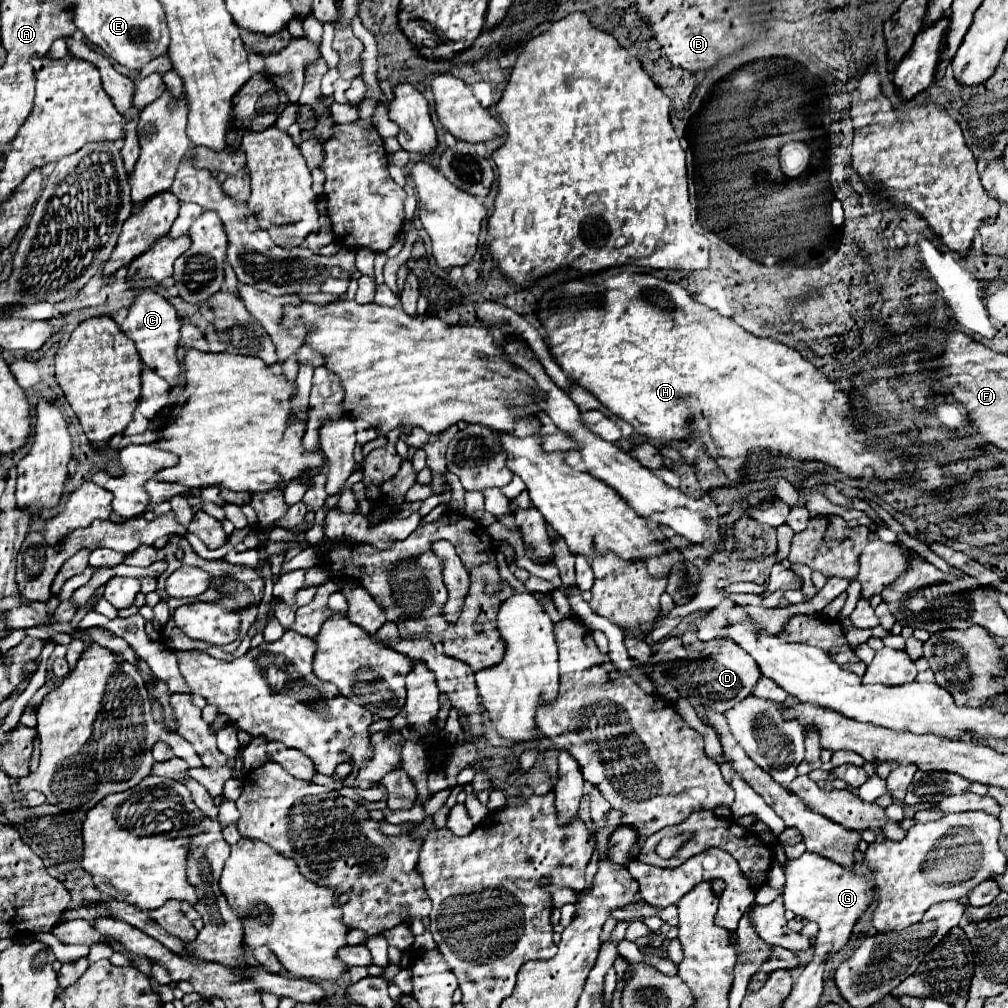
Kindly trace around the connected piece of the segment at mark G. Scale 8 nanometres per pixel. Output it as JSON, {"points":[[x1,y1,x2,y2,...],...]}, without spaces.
{"points":[[804,853,800,859,790,859,784,867,784,905,798,917,818,923,820,931,814,939,814,963,826,963,834,953,838,953,850,939,854,925,876,901,872,881,844,869,842,865,824,859,814,853]]}

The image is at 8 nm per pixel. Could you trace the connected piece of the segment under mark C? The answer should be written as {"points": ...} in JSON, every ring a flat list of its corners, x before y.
{"points":[[144,289,134,305,128,311,128,317,122,321,120,329,124,331,124,335,128,335,128,339,134,341,136,351,142,359,142,363,156,371,162,379,166,379,170,383,170,387,180,387,182,385,182,365,178,363,176,357,176,349,180,343,180,325,182,319,176,315,176,309,158,293,154,293,152,289]]}

